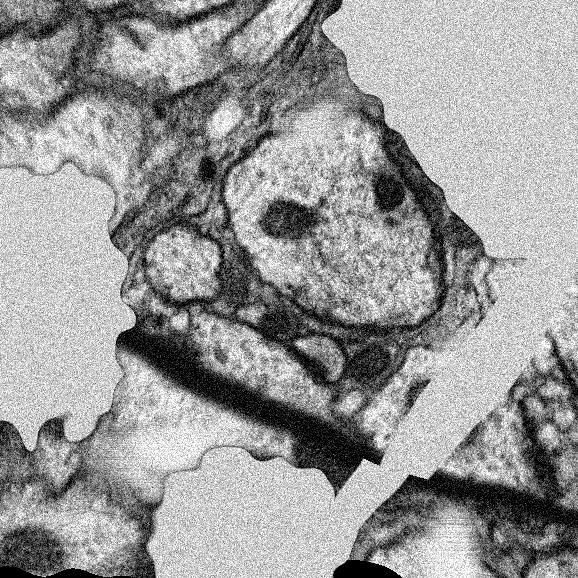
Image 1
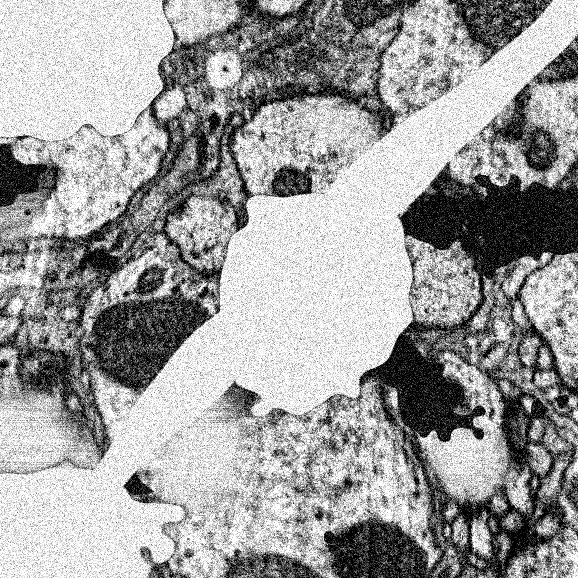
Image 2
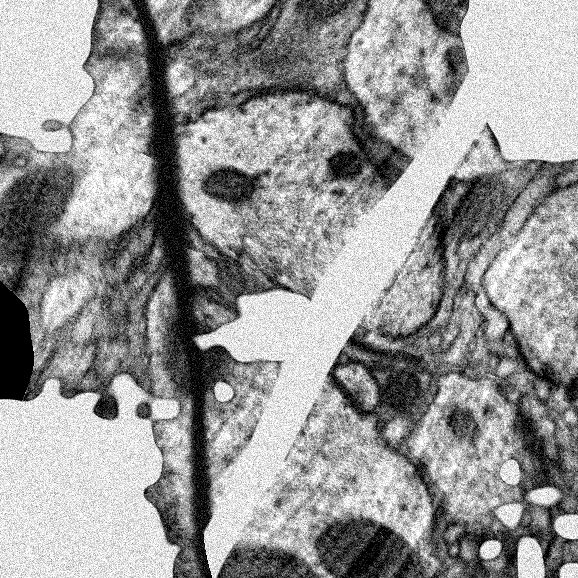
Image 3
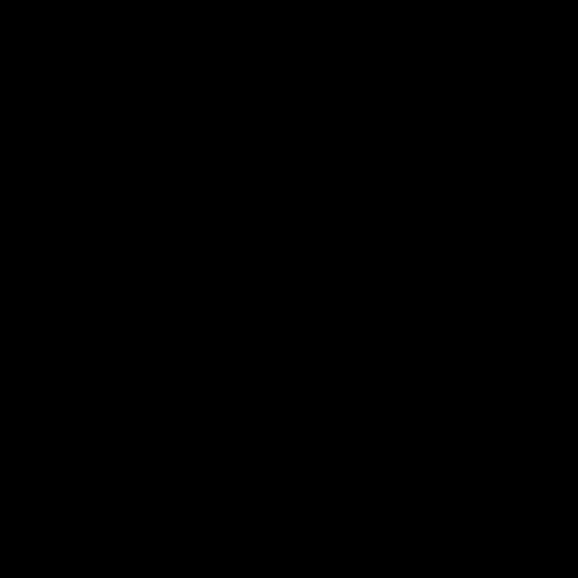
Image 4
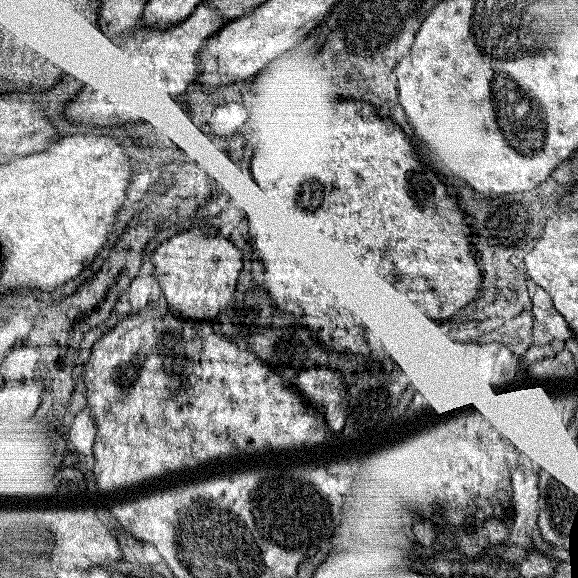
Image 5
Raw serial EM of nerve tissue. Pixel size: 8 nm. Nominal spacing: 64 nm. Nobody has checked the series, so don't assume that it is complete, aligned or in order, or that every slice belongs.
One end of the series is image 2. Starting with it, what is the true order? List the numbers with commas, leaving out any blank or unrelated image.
2, 3, 1, 5

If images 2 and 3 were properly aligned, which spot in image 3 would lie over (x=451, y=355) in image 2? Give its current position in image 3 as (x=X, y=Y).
(x=454, y=377)

